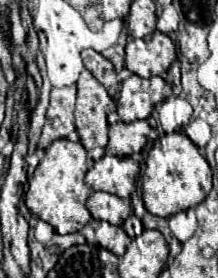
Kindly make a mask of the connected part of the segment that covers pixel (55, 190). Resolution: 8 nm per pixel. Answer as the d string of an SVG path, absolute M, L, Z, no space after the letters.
M57 139L45 149L43 161L37 165L33 179L29 181L29 191L25 193L25 205L33 215L47 221L59 235L77 233L91 219L85 201L93 193L93 189L85 183L87 173L87 153L81 143L73 143L69 139Z

